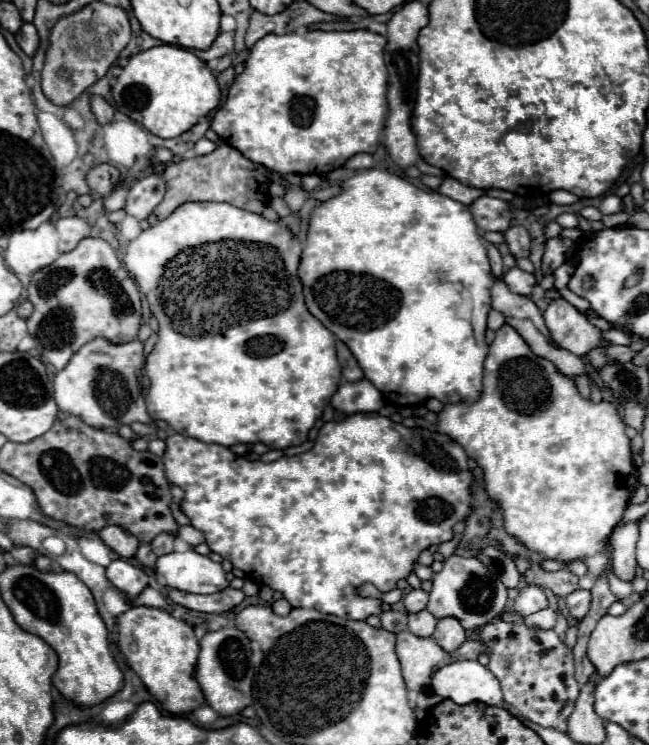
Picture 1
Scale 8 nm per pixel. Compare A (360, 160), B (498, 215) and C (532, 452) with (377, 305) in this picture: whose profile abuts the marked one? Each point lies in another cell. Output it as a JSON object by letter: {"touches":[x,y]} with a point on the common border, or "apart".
{"A":{"touches":[362,168]},"B":{"touches":[474,220]},"C":{"touches":[482,383]}}

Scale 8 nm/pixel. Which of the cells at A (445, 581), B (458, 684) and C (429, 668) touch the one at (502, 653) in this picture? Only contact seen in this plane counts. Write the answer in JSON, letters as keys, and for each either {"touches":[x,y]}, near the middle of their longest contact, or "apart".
{"A":{"touches":[487,624]},"B":{"touches":[498,682]},"C":{"touches":[484,644]}}

